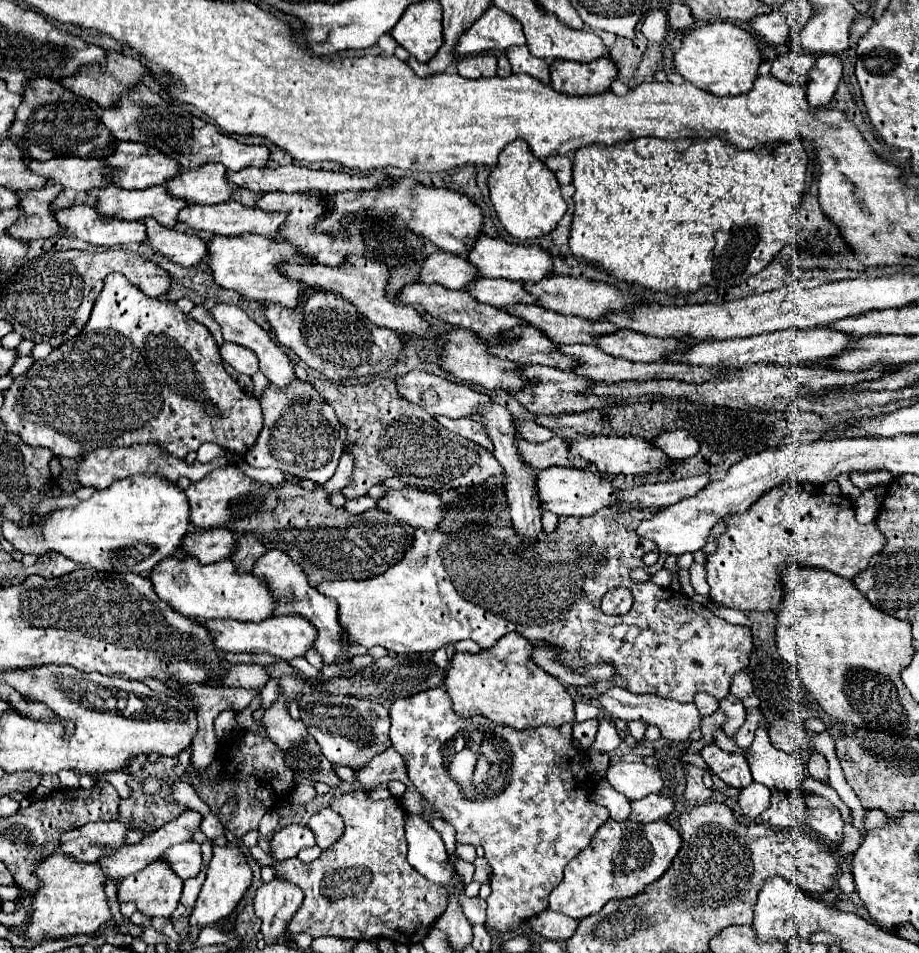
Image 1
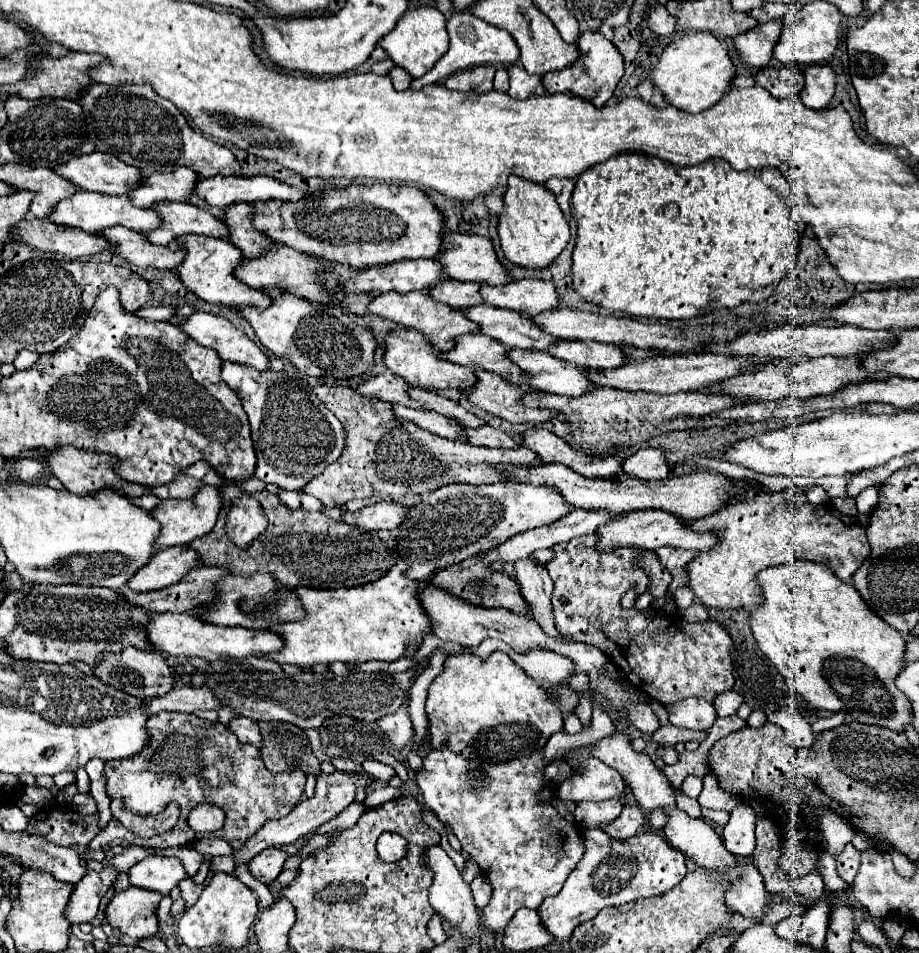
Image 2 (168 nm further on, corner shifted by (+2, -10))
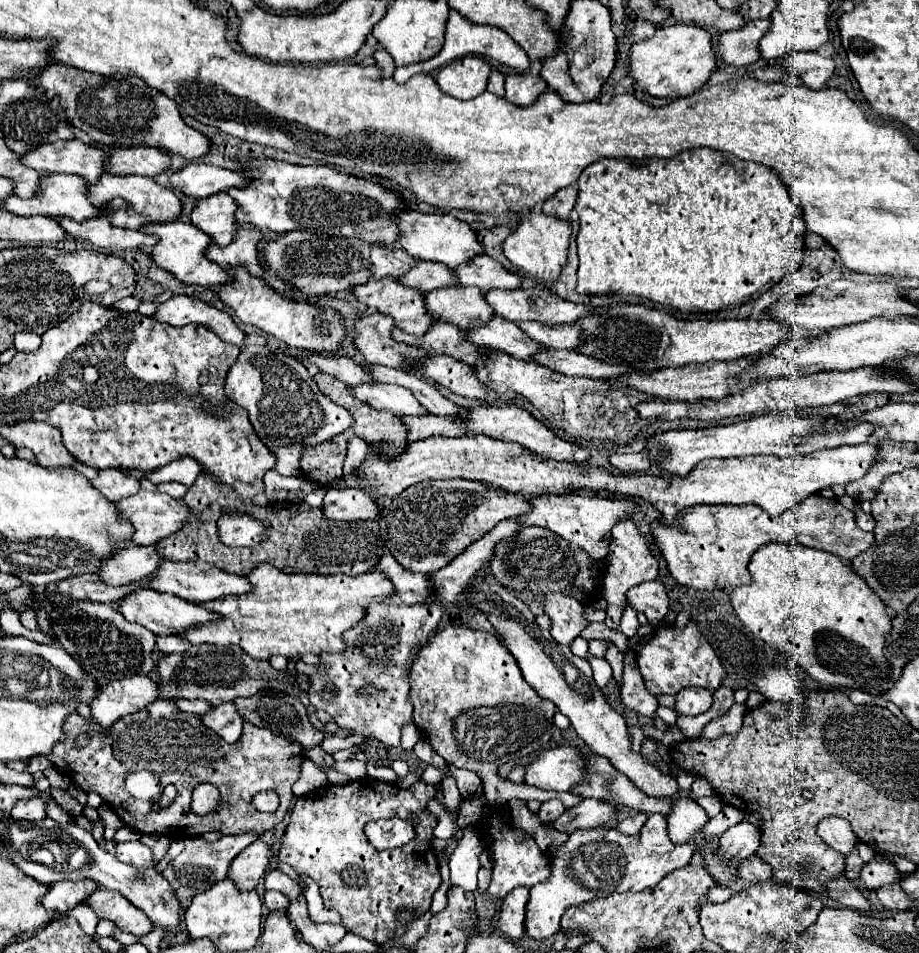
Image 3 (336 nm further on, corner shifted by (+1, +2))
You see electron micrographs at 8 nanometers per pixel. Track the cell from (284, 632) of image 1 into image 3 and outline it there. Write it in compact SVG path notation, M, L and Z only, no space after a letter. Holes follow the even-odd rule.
M139 587L137 591L121 597L117 601L117 611L121 615L125 615L125 619L129 619L131 623L139 623L139 625L147 627L149 631L153 631L155 635L173 635L173 633L185 631L185 627L191 627L193 623L207 623L207 621L219 619L219 615L215 615L207 609L201 609L199 605L185 603L183 599L177 599L173 595L157 593L149 587Z

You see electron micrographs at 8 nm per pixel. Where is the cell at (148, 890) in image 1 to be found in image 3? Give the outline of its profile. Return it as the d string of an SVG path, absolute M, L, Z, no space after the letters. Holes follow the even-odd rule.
M99 887L93 891L93 895L85 901L99 919L115 923L121 931L131 935L147 935L153 929L153 923L149 923L149 917L143 911L137 911L123 895L117 895L117 891L105 891Z

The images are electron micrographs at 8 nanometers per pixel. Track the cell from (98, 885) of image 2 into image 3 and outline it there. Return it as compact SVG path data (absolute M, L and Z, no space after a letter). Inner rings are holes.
M91 879L85 881L59 881L49 885L47 893L41 897L41 905L45 909L57 911L57 913L67 913L71 911L77 903L85 901L93 891L97 889L97 883L93 883Z

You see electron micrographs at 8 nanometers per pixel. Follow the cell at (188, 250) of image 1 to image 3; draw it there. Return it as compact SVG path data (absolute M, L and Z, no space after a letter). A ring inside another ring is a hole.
M59 217L57 223L69 233L73 239L89 241L95 247L111 249L111 251L121 251L121 249L139 249L139 247L151 247L155 245L157 237L141 233L141 231L131 231L131 229L121 229L109 225L105 217L93 217L85 219L81 223L69 219L69 217Z

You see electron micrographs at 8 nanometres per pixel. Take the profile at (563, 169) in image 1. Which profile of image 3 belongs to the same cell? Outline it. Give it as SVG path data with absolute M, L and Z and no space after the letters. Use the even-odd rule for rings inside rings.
M567 187L565 191L557 191L557 195L543 203L543 213L555 219L569 219L577 201L577 189Z

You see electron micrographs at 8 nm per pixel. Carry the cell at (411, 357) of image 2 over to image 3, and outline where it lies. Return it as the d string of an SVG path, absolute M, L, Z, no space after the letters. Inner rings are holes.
M363 313L355 321L355 349L365 357L367 363L385 365L385 367L403 367L415 363L425 351L419 347L409 347L405 343L397 343L391 337L393 319L381 313L367 315Z

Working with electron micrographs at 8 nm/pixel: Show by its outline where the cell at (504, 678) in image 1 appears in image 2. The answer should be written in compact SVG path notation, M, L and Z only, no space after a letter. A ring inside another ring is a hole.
M494 651L488 659L478 659L472 653L448 655L442 673L432 681L426 699L426 713L430 721L432 747L446 743L452 751L476 751L484 761L508 761L530 755L536 747L544 745L554 733L564 729L562 711L554 699L528 677L504 651Z

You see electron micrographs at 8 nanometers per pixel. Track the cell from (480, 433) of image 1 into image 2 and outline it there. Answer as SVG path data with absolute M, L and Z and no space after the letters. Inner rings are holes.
M392 405L392 407L394 407L396 417L400 417L404 421L412 421L418 427L422 427L422 429L434 433L434 435L440 435L444 439L468 443L466 429L460 423L456 423L454 419L448 419L448 417L434 413L434 411L416 411L416 409L408 409L408 407L402 407L402 405Z

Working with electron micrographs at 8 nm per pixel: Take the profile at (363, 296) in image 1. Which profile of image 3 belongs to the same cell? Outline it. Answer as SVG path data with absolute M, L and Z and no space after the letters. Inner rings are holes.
M239 227L237 235L233 237L233 241L227 247L217 247L211 245L205 251L205 257L221 267L227 265L239 265L245 267L251 275L261 277L263 269L259 263L259 251L257 251L257 243L261 241L261 233L257 229L243 229Z

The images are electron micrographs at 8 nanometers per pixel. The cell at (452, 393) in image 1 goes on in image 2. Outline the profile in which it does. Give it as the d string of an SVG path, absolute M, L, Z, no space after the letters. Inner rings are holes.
M392 371L372 375L366 383L358 385L358 391L364 397L376 397L376 399L382 399L382 401L388 401L388 403L400 403L404 407L428 411L420 401L416 401L408 395L410 385L406 383L406 379L402 379L400 375L394 375Z

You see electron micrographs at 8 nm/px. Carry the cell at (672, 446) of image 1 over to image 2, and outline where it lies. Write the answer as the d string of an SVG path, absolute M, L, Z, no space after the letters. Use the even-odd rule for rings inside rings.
M646 447L628 457L622 463L622 469L630 477L638 479L666 479L670 473L670 463L662 447Z

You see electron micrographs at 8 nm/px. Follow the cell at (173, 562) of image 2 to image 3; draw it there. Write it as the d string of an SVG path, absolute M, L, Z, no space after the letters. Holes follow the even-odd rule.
M127 545L123 549L117 549L111 557L107 557L99 565L97 575L105 585L129 585L141 581L143 577L149 577L157 569L159 561L161 557L157 555L155 545Z

